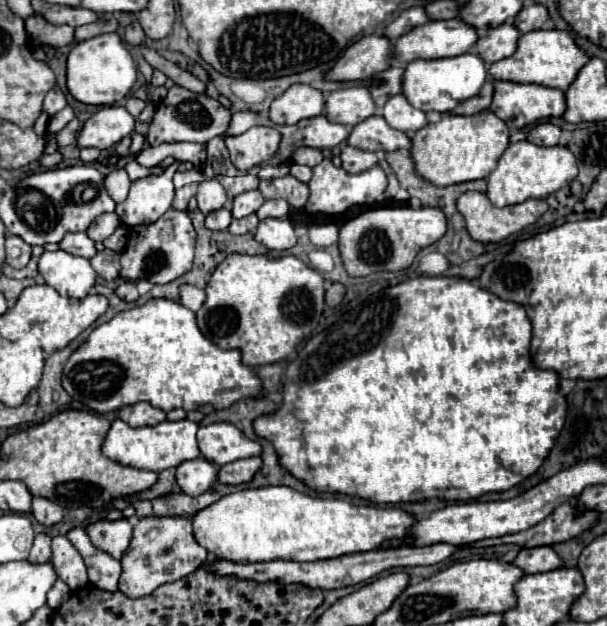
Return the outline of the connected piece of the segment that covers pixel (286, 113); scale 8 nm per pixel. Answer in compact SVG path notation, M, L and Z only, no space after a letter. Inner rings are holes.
M292 85L270 105L270 121L276 125L294 125L300 119L318 117L324 111L322 91L310 85Z

